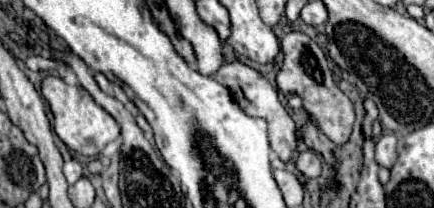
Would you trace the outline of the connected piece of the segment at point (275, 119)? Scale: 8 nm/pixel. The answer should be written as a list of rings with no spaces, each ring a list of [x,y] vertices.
[[[231,61],[227,65],[223,65],[217,73],[215,79],[219,83],[223,83],[235,97],[235,101],[241,105],[241,109],[251,115],[251,117],[263,117],[269,125],[269,139],[271,139],[271,149],[287,163],[297,155],[297,127],[291,119],[291,115],[287,113],[287,109],[281,105],[281,101],[277,99],[277,89],[253,67],[243,65],[241,61]]]

